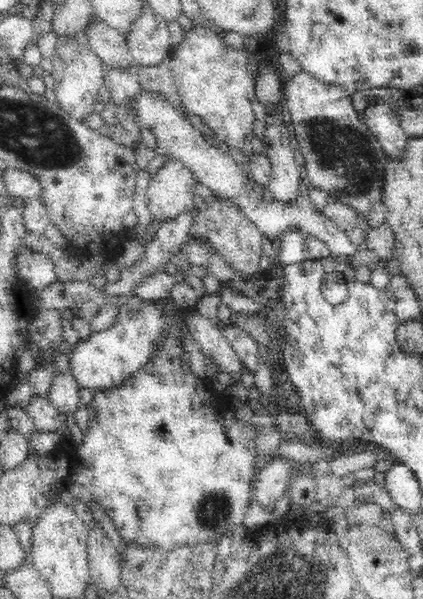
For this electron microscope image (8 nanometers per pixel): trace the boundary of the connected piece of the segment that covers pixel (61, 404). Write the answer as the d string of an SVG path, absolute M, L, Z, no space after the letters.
M63 375L54 378L54 384L52 384L47 398L60 414L72 418L76 414L78 406L82 405L80 398L80 390L82 388L73 376Z

